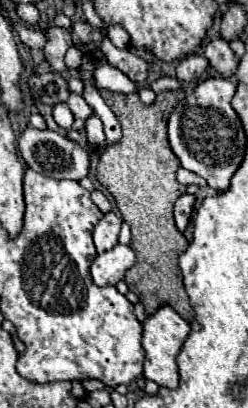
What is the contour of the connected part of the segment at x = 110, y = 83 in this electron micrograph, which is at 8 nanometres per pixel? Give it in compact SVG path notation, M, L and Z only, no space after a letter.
M102 63L94 69L94 79L96 79L98 89L110 89L110 91L118 91L124 95L140 91L140 87L136 83L132 83L120 69L116 69L108 63Z

